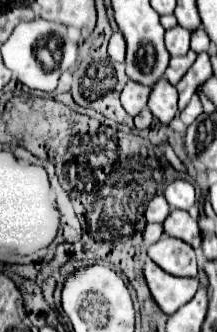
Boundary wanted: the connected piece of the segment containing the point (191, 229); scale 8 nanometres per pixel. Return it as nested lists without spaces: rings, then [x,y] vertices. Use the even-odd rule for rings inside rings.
[[[173,210],[167,220],[163,222],[163,228],[165,228],[165,234],[169,236],[175,236],[175,238],[181,238],[185,240],[187,244],[191,244],[193,248],[199,248],[201,246],[201,230],[199,230],[199,224],[197,220],[185,212],[185,210]]]

